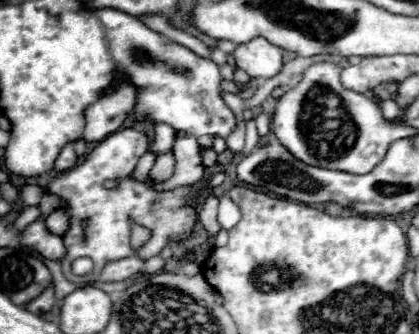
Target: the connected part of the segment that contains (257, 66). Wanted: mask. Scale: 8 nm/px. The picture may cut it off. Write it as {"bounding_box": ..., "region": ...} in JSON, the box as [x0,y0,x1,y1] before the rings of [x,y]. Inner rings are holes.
{"bounding_box":[233,38,283,78],"region":[[[253,38],[239,44],[233,56],[235,64],[251,78],[271,78],[283,68],[283,50],[265,38]]]}

